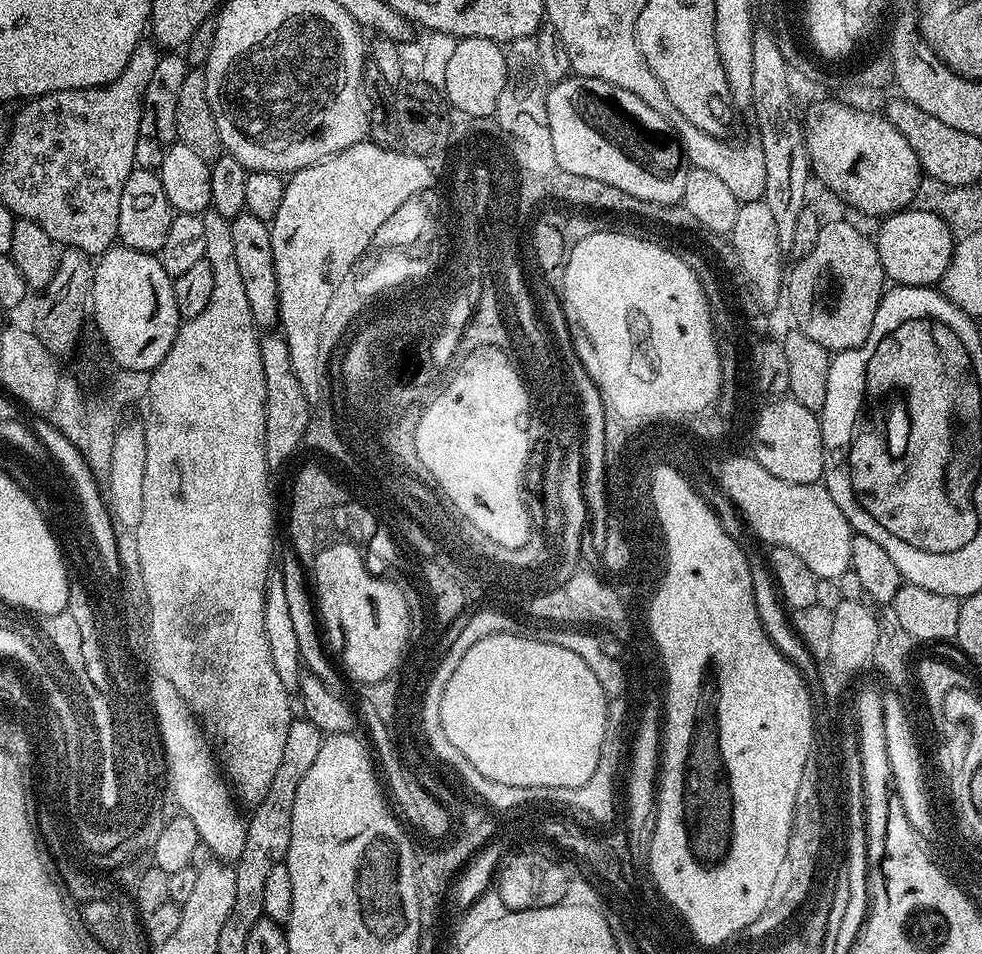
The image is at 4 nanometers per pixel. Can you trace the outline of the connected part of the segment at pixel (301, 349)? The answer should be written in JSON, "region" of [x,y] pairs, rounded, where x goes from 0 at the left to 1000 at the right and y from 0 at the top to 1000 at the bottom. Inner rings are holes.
{"region":[[[368,149],[356,153],[352,157],[342,159],[338,164],[334,164],[331,168],[325,168],[322,172],[317,172],[311,176],[304,176],[301,180],[296,181],[292,186],[289,202],[287,203],[287,216],[283,216],[283,224],[279,224],[279,229],[275,233],[277,240],[277,257],[279,258],[279,283],[283,291],[283,312],[285,313],[285,339],[289,357],[293,361],[295,367],[295,379],[299,384],[299,392],[303,396],[303,400],[308,405],[308,409],[312,413],[312,417],[316,421],[325,419],[327,415],[327,395],[332,391],[332,382],[326,374],[325,354],[328,349],[324,346],[324,332],[330,331],[330,318],[332,317],[332,308],[343,305],[344,297],[347,290],[354,284],[354,277],[357,273],[369,273],[376,263],[378,256],[384,251],[381,245],[383,235],[395,233],[395,231],[403,225],[409,216],[409,211],[413,208],[423,208],[429,203],[435,202],[437,199],[443,198],[446,193],[446,184],[440,181],[441,174],[435,167],[428,164],[421,164],[414,157],[406,157],[402,159],[399,155],[390,155],[387,151],[375,151],[376,149]]]}

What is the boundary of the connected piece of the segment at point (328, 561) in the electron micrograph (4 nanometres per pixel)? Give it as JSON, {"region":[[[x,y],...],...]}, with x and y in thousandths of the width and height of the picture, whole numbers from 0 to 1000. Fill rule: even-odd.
{"region":[[[347,568],[333,571],[320,586],[316,600],[322,603],[320,629],[324,634],[324,646],[328,651],[332,671],[340,673],[342,679],[348,681],[348,700],[355,710],[370,709],[368,718],[385,715],[383,709],[391,709],[395,700],[403,696],[403,688],[411,680],[411,662],[415,662],[415,642],[411,642],[411,629],[407,629],[407,621],[403,616],[395,616],[395,612],[387,612],[387,608],[379,608],[379,604],[371,604],[371,595],[367,587],[363,587],[363,578],[352,574]]]}

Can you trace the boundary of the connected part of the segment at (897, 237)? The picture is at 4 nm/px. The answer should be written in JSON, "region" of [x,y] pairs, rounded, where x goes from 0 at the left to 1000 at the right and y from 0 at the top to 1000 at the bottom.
{"region":[[[926,216],[920,222],[911,222],[910,225],[901,226],[896,231],[896,242],[892,244],[890,255],[900,288],[909,299],[947,302],[956,299],[957,292],[963,287],[963,279],[967,279],[971,244],[955,224],[934,216]]]}

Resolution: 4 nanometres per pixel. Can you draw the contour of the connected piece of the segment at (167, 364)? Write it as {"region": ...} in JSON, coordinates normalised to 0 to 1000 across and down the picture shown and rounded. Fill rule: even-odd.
{"region":[[[218,221],[207,223],[208,236],[210,237],[210,266],[208,271],[214,275],[214,283],[218,283],[218,304],[214,307],[214,317],[210,317],[210,325],[206,325],[206,329],[202,329],[202,333],[193,333],[186,336],[181,346],[181,350],[177,354],[177,363],[173,363],[173,367],[169,371],[169,375],[165,375],[165,379],[161,385],[156,386],[156,399],[152,405],[152,413],[149,418],[151,426],[151,440],[147,444],[148,465],[149,465],[149,488],[148,501],[146,502],[146,517],[148,525],[145,534],[145,545],[141,547],[136,555],[138,561],[138,585],[137,590],[145,595],[145,606],[150,608],[151,619],[154,622],[155,637],[159,642],[159,658],[155,658],[155,662],[159,662],[159,679],[163,679],[163,696],[167,696],[167,704],[171,704],[171,709],[175,709],[175,713],[179,713],[179,722],[187,725],[187,730],[195,735],[197,742],[204,751],[208,751],[208,759],[214,763],[212,766],[213,774],[216,777],[218,791],[222,798],[223,804],[226,806],[227,812],[230,814],[231,821],[238,827],[238,834],[245,844],[254,843],[260,845],[266,843],[271,836],[271,832],[275,832],[275,820],[279,820],[279,811],[283,811],[283,803],[287,803],[287,790],[291,786],[291,769],[295,765],[299,747],[293,739],[295,727],[291,723],[291,719],[287,719],[287,714],[284,713],[282,704],[279,702],[279,693],[275,691],[275,673],[271,673],[271,648],[269,647],[269,628],[271,627],[271,610],[273,609],[273,601],[278,599],[279,582],[278,582],[278,562],[276,561],[276,547],[283,543],[283,539],[279,535],[275,535],[275,522],[279,517],[279,512],[274,504],[273,481],[271,480],[271,392],[267,388],[267,371],[265,370],[265,352],[257,330],[255,329],[255,317],[251,312],[251,303],[246,297],[246,287],[242,283],[242,274],[238,267],[238,245],[236,244],[236,233],[230,229],[226,229],[226,224]]]}

